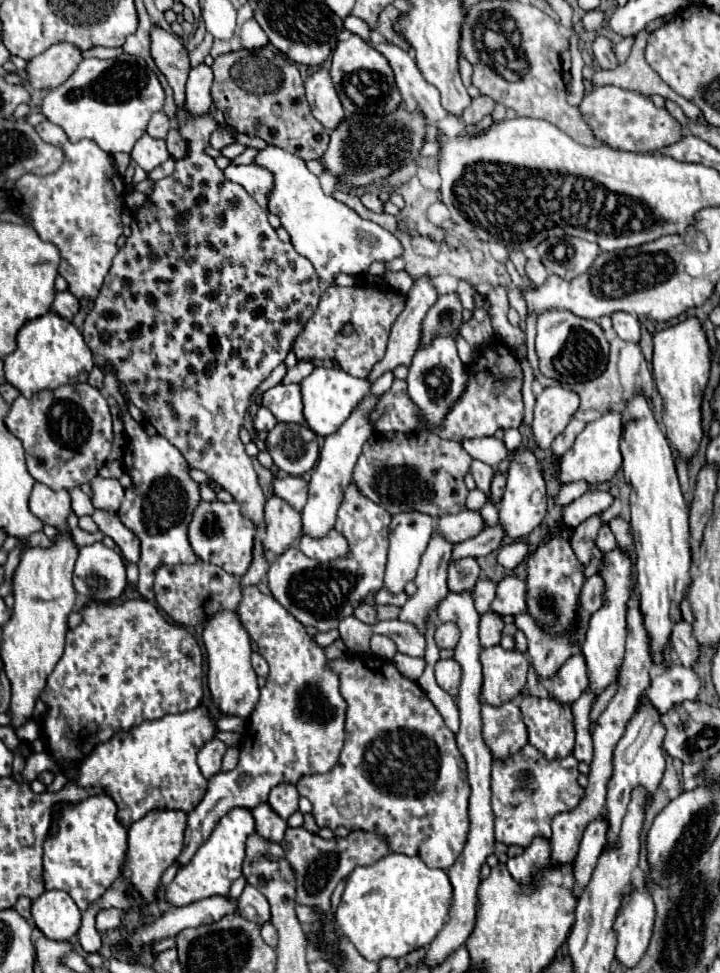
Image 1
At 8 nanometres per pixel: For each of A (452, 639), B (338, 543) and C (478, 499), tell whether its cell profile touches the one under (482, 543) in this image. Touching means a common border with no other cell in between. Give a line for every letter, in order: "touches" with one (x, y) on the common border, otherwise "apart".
A: apart
B: apart
C: apart

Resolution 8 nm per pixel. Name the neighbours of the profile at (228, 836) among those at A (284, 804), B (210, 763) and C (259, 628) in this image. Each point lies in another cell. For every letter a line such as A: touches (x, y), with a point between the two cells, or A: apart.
A: apart
B: apart
C: touches (213, 830)

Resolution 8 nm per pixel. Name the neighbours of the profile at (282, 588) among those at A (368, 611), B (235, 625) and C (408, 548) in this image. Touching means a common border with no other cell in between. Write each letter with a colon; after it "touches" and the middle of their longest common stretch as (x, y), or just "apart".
A: touches (361, 604)
B: apart
C: touches (387, 550)

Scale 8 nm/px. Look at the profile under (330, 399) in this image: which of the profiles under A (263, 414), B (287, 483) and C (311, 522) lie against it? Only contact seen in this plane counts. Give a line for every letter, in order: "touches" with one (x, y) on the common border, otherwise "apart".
A: apart
B: apart
C: touches (348, 417)

